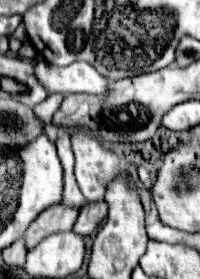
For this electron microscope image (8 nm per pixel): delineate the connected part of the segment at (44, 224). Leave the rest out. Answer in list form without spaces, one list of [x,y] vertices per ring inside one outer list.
[[[56,204],[56,206],[46,208],[46,210],[28,226],[28,230],[24,232],[26,248],[32,250],[32,248],[34,248],[40,240],[44,240],[46,236],[56,234],[56,232],[70,230],[76,216],[78,216],[78,210],[76,210],[76,208],[70,208],[70,206],[66,206],[66,204]]]

